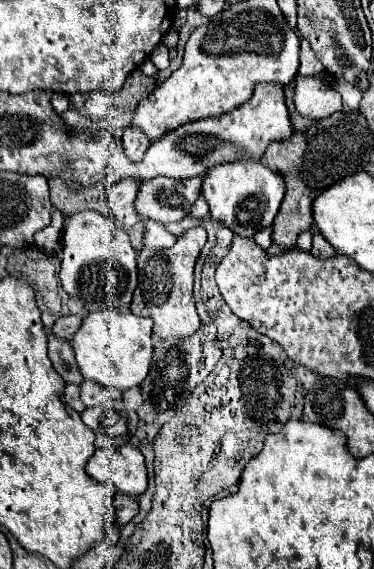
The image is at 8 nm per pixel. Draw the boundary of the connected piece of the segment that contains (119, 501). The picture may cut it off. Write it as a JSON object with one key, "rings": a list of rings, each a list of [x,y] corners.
{"rings":[[[118,492],[114,498],[114,508],[118,512],[118,526],[124,526],[138,514],[138,500]]]}

